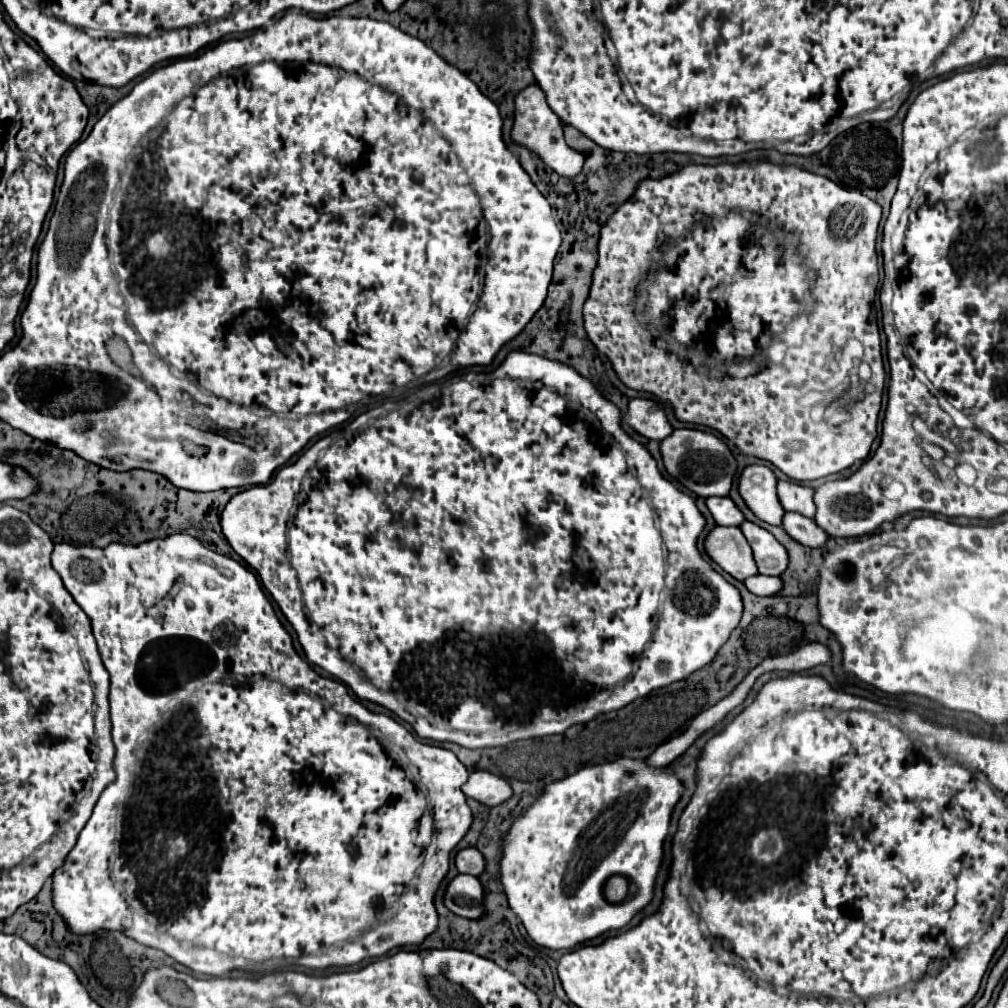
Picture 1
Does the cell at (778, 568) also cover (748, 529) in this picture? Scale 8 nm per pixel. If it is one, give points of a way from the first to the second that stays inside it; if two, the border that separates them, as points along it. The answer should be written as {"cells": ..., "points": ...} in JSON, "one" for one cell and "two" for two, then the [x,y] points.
{"cells":"one","points":[[780,563]]}

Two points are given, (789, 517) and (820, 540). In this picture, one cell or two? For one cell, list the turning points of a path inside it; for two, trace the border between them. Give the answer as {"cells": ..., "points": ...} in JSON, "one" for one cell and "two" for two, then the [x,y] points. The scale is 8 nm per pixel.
{"cells":"one","points":[[809,527]]}

